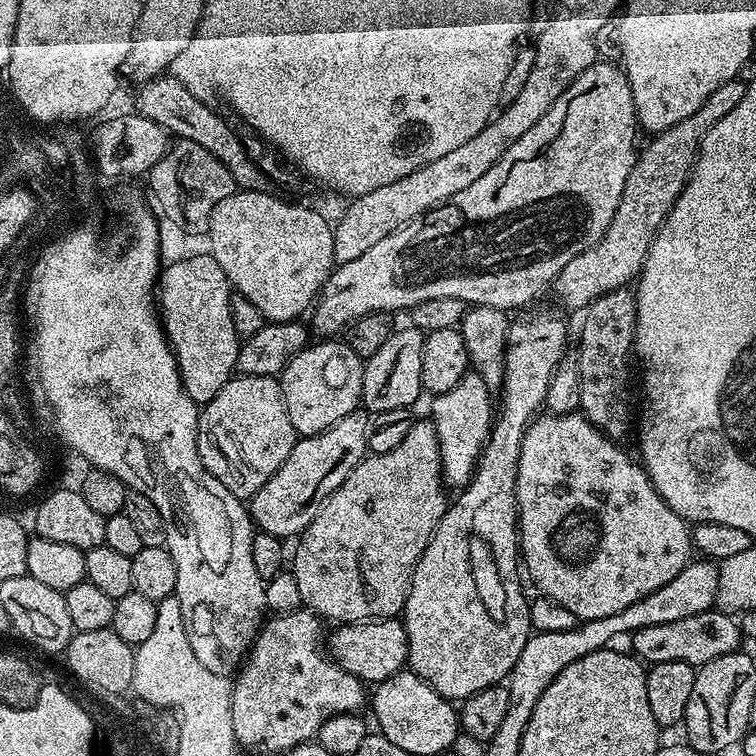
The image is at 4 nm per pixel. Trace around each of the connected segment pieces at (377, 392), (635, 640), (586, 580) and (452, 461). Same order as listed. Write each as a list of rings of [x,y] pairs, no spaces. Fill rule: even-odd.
[[[411,326],[397,327],[378,350],[378,354],[364,360],[364,377],[360,399],[369,413],[386,410],[411,409],[412,403],[422,396],[422,346],[425,333]]]
[[[716,611],[690,614],[686,618],[678,618],[678,622],[662,622],[662,626],[640,628],[631,633],[631,651],[648,666],[662,662],[686,662],[699,666],[714,658],[722,658],[722,654],[737,651],[742,641],[741,625],[735,619],[732,621],[733,617],[727,611]]]
[[[568,412],[564,416],[555,414],[540,414],[529,424],[522,440],[518,474],[516,475],[516,507],[518,509],[518,548],[522,553],[522,564],[526,569],[526,576],[540,587],[543,595],[550,597],[554,602],[566,606],[576,615],[577,621],[597,620],[606,618],[606,614],[618,614],[618,610],[626,610],[626,606],[634,606],[646,594],[654,594],[658,586],[666,586],[693,559],[692,533],[689,521],[683,520],[658,494],[652,480],[639,463],[632,464],[632,460],[620,449],[617,441],[609,440],[587,416]]]
[[[469,370],[458,382],[458,386],[445,392],[437,392],[431,397],[432,413],[430,419],[436,427],[442,454],[444,482],[449,489],[463,489],[472,481],[472,474],[478,467],[480,453],[488,442],[488,433],[494,423],[494,396],[488,391],[486,382],[475,372]]]

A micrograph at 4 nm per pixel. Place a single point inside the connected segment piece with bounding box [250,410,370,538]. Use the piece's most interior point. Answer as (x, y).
(285, 505)

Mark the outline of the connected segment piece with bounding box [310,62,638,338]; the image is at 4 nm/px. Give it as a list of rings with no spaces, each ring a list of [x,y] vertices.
[[[597,62],[589,66],[584,73],[578,74],[564,93],[558,97],[557,101],[550,106],[550,110],[543,114],[542,118],[527,130],[522,138],[516,142],[504,154],[482,174],[482,178],[477,178],[471,186],[466,186],[466,190],[458,190],[449,200],[436,205],[428,212],[424,213],[419,222],[413,222],[402,226],[394,234],[382,238],[366,254],[354,258],[354,262],[346,262],[339,265],[333,271],[320,289],[320,295],[311,309],[311,327],[321,333],[324,338],[332,338],[337,334],[343,333],[348,325],[355,322],[371,312],[386,312],[397,314],[403,310],[411,310],[422,302],[430,302],[430,298],[458,298],[464,301],[465,305],[490,306],[491,308],[503,308],[513,310],[520,308],[523,304],[528,304],[544,287],[551,285],[556,277],[570,262],[570,258],[578,258],[590,246],[594,246],[606,234],[610,222],[614,218],[614,210],[618,210],[618,202],[622,202],[622,190],[626,190],[626,178],[630,178],[630,170],[636,164],[638,155],[638,144],[636,148],[636,132],[638,133],[638,121],[636,119],[636,107],[634,106],[634,94],[630,90],[628,75],[624,73],[623,67],[616,62]]]

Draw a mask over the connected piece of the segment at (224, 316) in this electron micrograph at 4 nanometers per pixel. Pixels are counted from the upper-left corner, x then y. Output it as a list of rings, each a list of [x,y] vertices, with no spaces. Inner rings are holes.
[[[211,254],[204,256],[188,256],[185,260],[176,260],[172,265],[165,267],[162,279],[158,284],[158,308],[162,313],[164,334],[172,345],[172,352],[176,356],[176,365],[180,371],[180,381],[190,394],[192,401],[198,406],[203,406],[226,386],[236,372],[236,359],[241,346],[241,339],[234,330],[234,318],[230,318],[230,302],[234,292],[228,283],[222,266]]]

